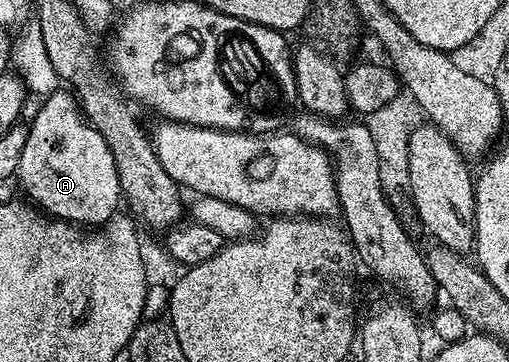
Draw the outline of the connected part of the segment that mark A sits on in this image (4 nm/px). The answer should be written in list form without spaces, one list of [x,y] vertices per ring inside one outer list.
[[[58,89],[43,99],[36,119],[29,123],[25,149],[17,172],[18,182],[23,182],[27,190],[26,198],[38,205],[46,214],[76,225],[102,225],[116,214],[118,203],[121,203],[119,178],[109,153],[109,145],[97,133],[94,127],[83,118],[77,99],[70,90]]]

